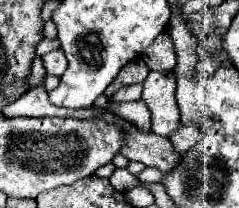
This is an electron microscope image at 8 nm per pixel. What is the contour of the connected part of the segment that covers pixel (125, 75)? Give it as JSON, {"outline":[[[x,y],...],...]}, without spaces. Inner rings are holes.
{"outline":[[[135,59],[135,61],[131,61],[131,63],[127,63],[127,67],[123,67],[123,71],[119,71],[117,79],[105,89],[105,95],[111,97],[111,95],[113,95],[119,87],[123,87],[123,85],[143,83],[145,77],[147,77],[147,73],[149,73],[149,69],[147,69],[147,65],[145,65],[143,59]]]}

